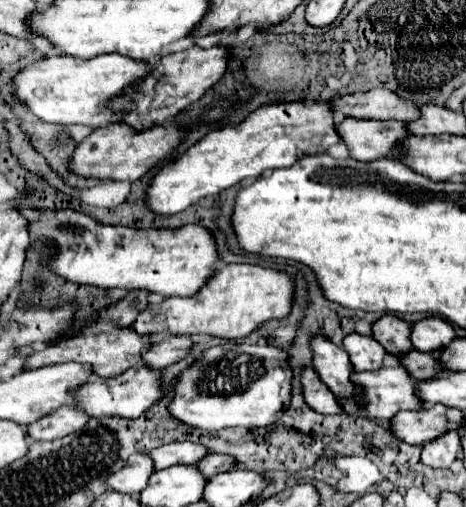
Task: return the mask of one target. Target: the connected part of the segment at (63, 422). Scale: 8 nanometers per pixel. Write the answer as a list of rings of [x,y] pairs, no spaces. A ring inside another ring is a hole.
[[[59,407],[55,413],[31,423],[27,427],[27,433],[33,441],[55,441],[65,435],[81,431],[89,419],[91,417],[79,407],[75,407],[75,409]]]

